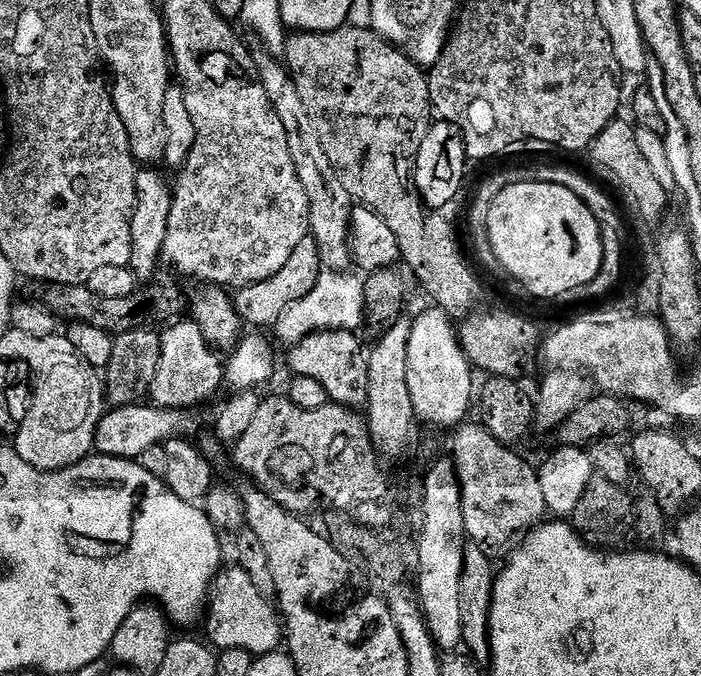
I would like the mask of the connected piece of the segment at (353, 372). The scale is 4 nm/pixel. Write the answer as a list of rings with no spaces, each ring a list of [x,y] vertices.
[[[321,331],[309,334],[287,350],[288,364],[295,375],[322,382],[329,401],[344,408],[363,409],[368,403],[368,358],[355,331]]]

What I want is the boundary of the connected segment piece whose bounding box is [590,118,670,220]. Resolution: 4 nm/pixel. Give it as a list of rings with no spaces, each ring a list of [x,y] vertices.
[[[617,118],[600,131],[590,149],[592,168],[601,176],[599,179],[605,185],[612,184],[613,189],[611,188],[611,191],[621,201],[624,199],[628,203],[628,208],[634,215],[641,216],[644,220],[660,220],[668,208],[670,195],[662,188],[661,183],[654,178],[645,155],[638,148],[637,129],[627,119],[625,120],[624,118]]]

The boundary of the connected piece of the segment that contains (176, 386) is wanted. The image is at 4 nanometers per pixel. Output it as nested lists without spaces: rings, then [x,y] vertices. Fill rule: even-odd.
[[[173,322],[163,329],[160,338],[160,357],[158,358],[158,374],[154,374],[150,400],[158,408],[178,408],[181,410],[192,410],[195,404],[204,404],[216,391],[220,384],[225,383],[226,368],[219,360],[217,349],[206,342],[202,330],[197,324],[191,322]]]

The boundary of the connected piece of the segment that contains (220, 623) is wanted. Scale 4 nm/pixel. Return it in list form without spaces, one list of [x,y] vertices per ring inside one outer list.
[[[239,566],[231,567],[225,567],[217,575],[215,587],[210,593],[210,611],[206,620],[209,620],[208,628],[212,631],[211,643],[220,650],[246,650],[256,658],[264,656],[267,652],[277,651],[286,636],[279,611],[274,607],[273,601],[261,594],[250,582],[250,574],[246,574],[246,570]]]

